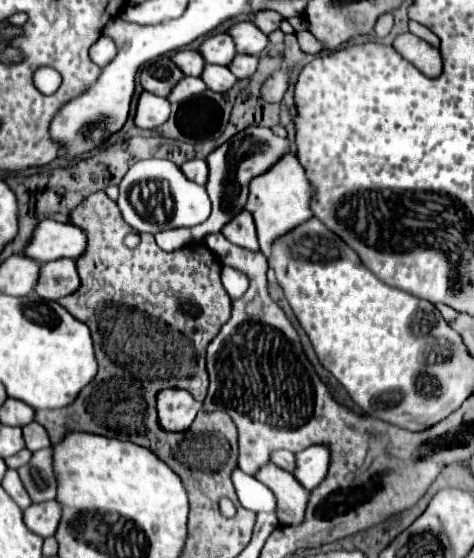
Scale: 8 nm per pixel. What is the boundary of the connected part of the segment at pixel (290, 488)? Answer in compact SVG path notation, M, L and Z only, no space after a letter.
M264 465L260 467L254 477L268 485L276 497L276 517L280 525L298 525L304 519L304 509L308 503L308 489L304 489L292 473L276 467Z

